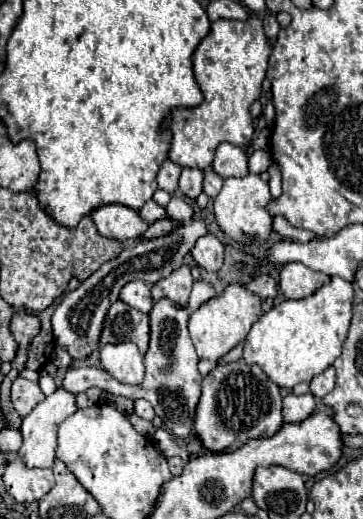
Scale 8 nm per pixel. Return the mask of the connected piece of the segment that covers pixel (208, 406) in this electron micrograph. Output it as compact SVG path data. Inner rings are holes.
M241 358L237 362L217 364L203 378L203 394L197 404L193 430L207 450L233 452L249 438L273 436L281 426L281 388L259 366L249 366Z

